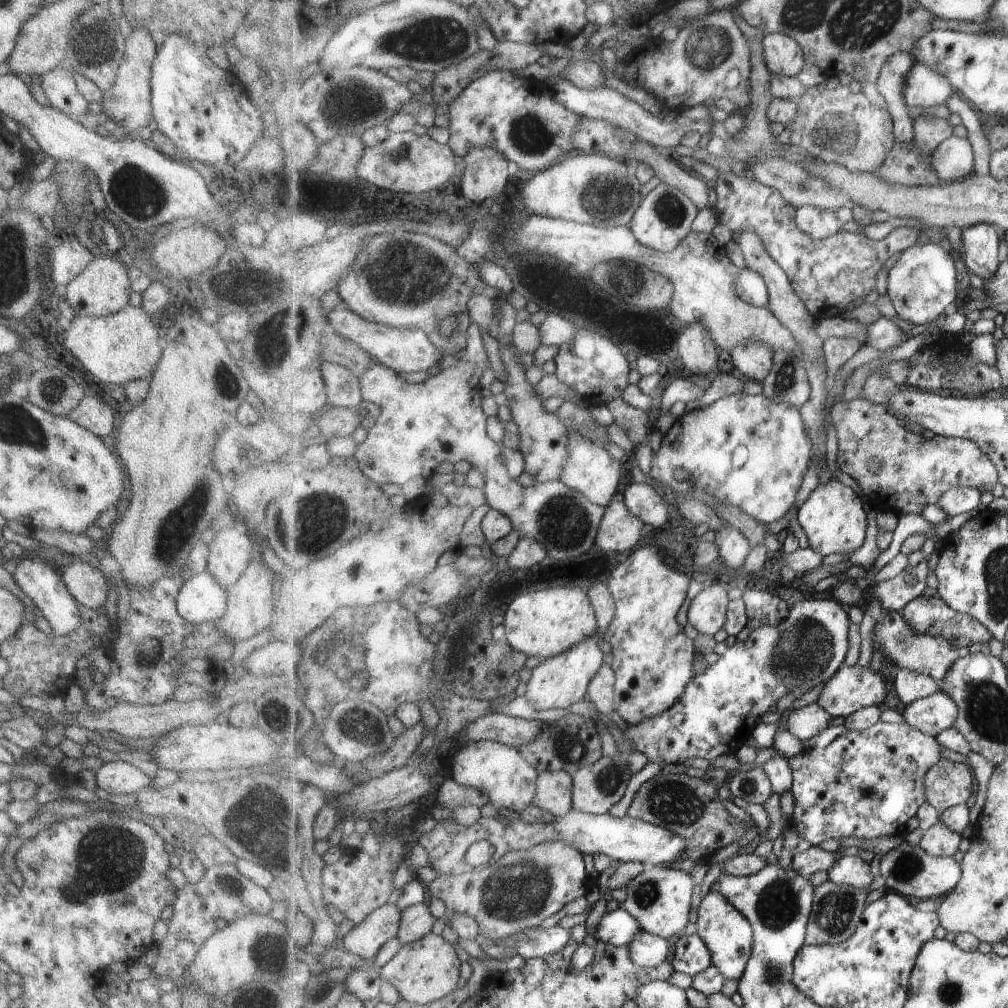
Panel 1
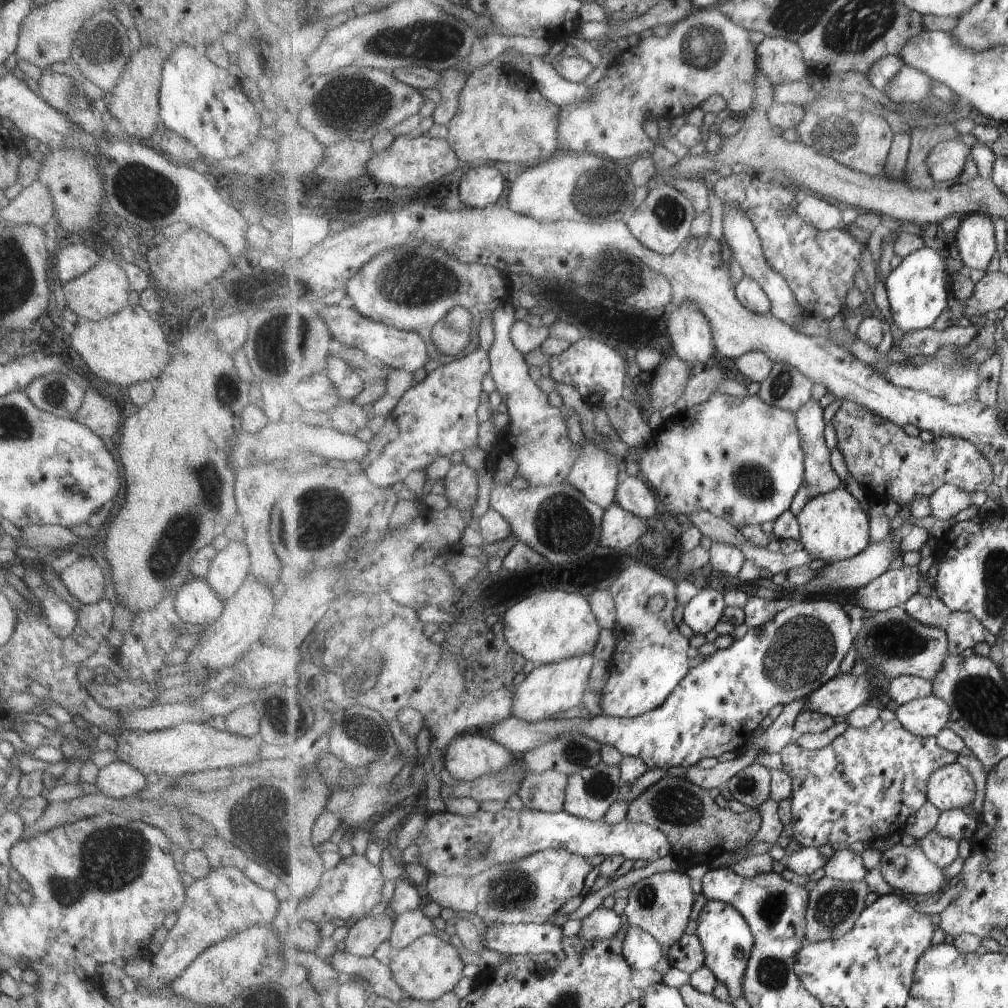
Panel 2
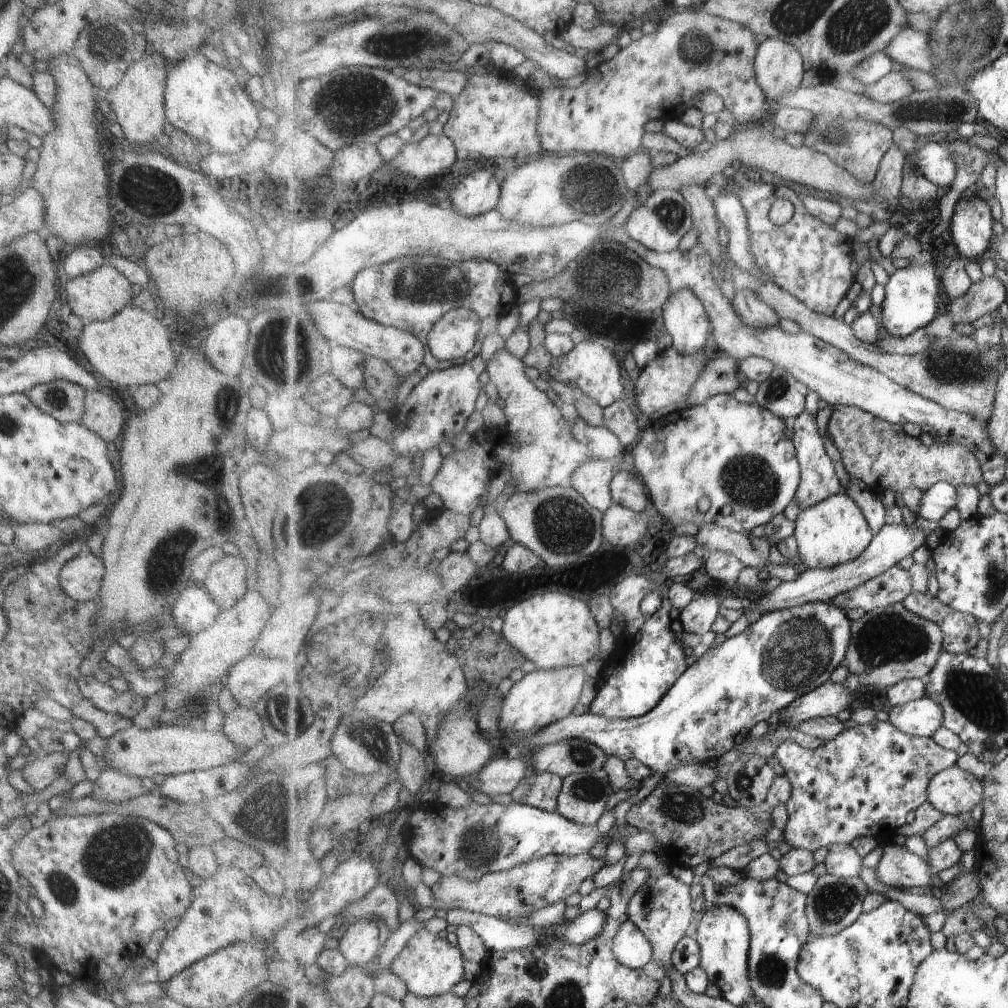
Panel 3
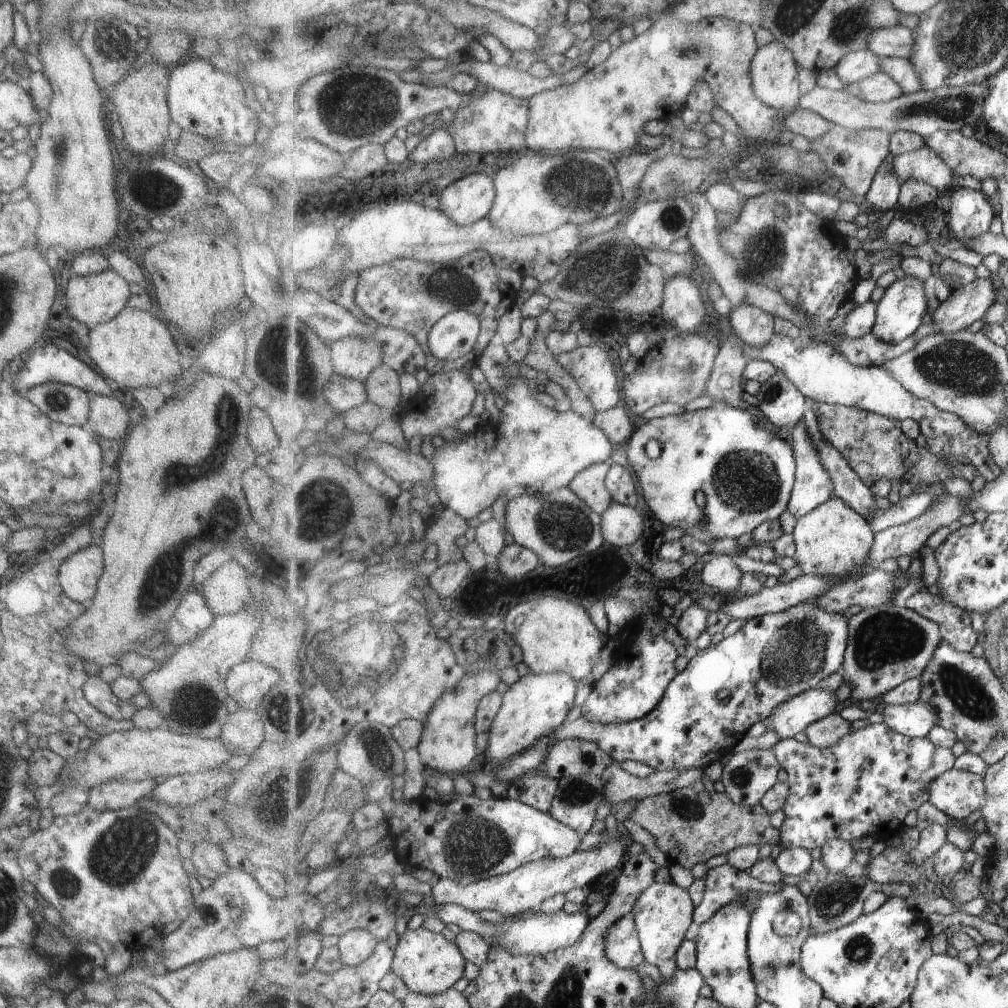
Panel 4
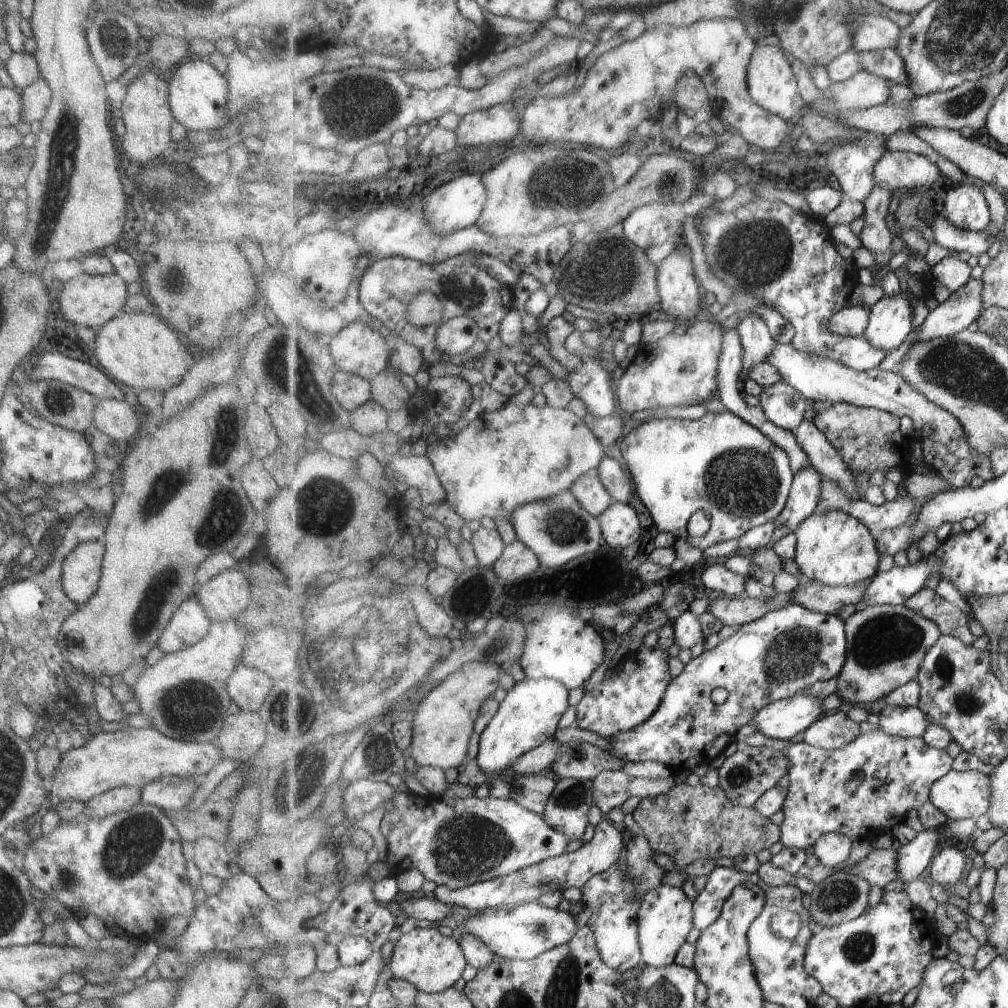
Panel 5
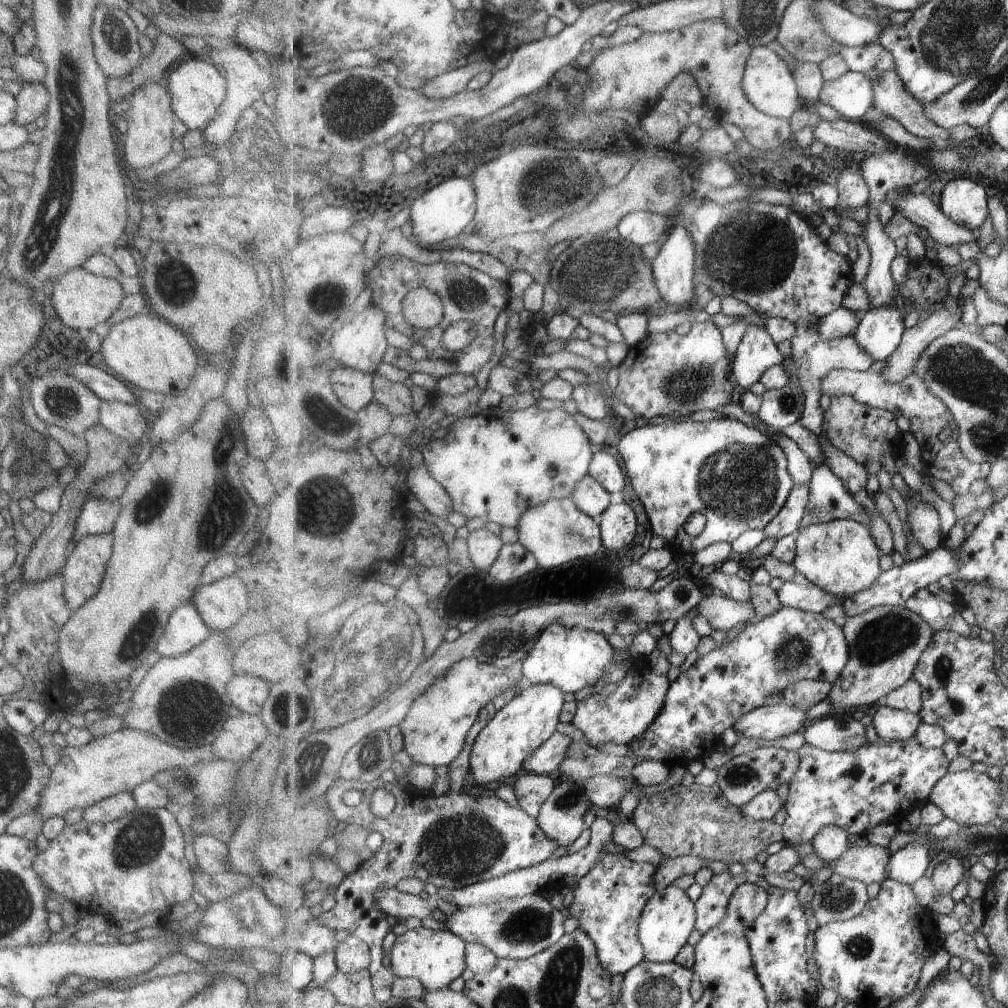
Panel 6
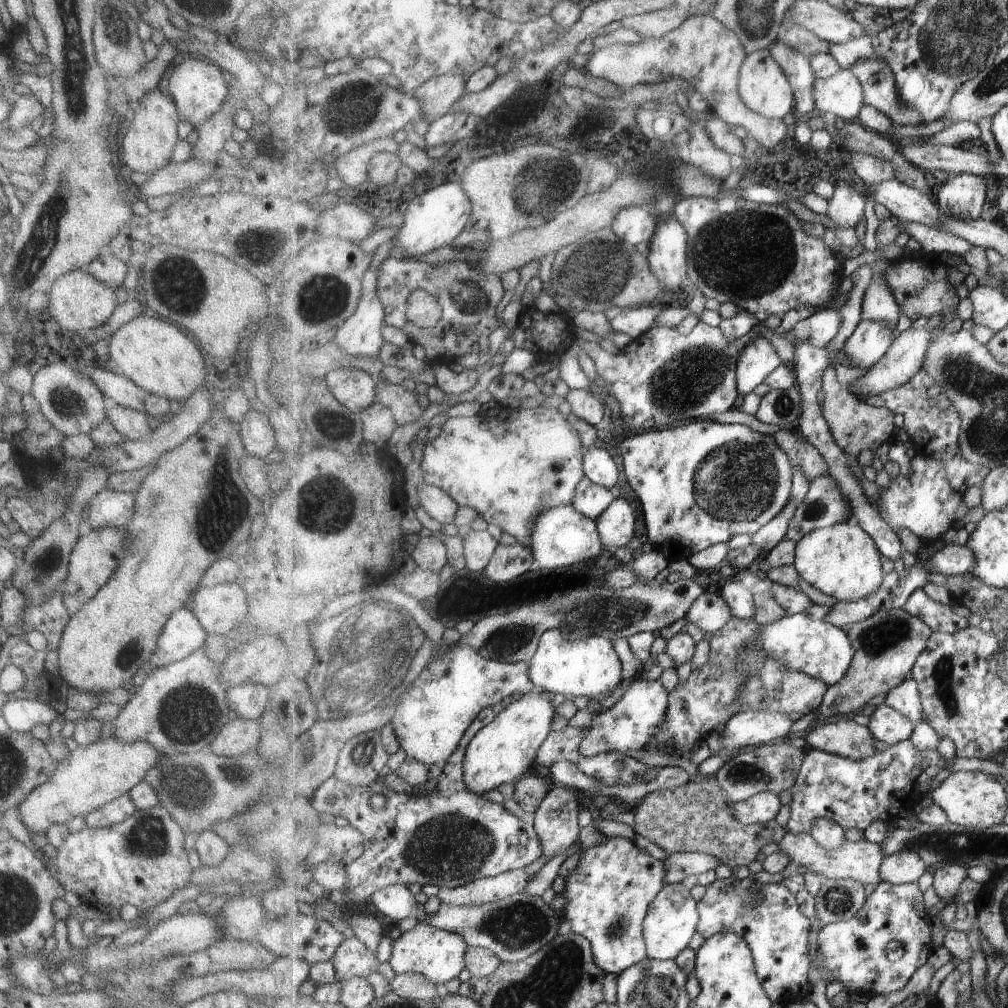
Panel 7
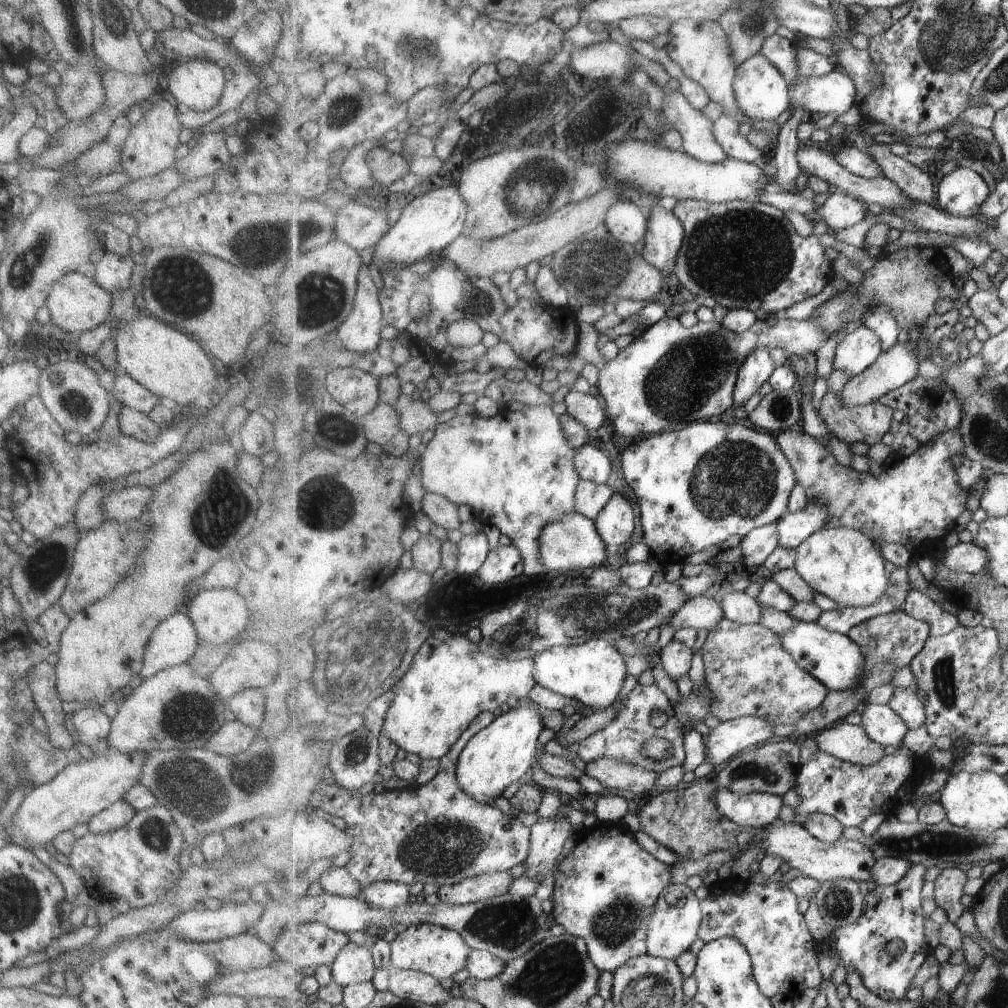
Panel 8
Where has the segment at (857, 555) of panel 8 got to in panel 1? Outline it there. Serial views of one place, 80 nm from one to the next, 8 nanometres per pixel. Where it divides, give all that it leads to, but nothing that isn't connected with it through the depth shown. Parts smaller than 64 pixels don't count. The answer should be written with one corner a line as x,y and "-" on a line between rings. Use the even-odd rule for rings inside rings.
836,479
826,485
818,485
811,492
809,498
798,508
796,515
810,540
810,547
823,556
837,554
837,552
848,556
855,554
867,540
867,512
865,512
861,497
857,495
853,488
845,486

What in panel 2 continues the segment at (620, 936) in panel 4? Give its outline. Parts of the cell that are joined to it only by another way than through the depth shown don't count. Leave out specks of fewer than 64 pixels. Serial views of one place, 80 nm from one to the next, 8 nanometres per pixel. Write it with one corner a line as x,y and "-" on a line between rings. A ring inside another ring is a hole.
628,927
622,953
634,969
653,969
669,951
669,946
662,945
641,927

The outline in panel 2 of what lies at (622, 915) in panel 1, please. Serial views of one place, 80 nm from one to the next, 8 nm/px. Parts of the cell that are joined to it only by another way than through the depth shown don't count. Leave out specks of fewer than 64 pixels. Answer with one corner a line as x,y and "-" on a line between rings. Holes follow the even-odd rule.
601,906
581,920
582,926
577,937
586,941
613,938
620,933
621,929
625,930
626,927
630,927
624,918
625,916
617,914
613,908
607,909

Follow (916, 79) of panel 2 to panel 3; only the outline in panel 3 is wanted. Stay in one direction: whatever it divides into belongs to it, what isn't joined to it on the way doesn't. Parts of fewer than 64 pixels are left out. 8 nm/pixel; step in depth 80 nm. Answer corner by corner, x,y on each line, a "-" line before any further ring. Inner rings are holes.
893,70
887,76
880,78
878,83
864,85
863,94
880,103
894,103
913,91
915,91
913,84
903,74

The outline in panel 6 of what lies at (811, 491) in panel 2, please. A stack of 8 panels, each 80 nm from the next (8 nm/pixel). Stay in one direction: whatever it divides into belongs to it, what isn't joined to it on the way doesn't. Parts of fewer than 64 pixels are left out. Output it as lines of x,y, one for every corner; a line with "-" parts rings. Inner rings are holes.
810,484
794,485
789,500
780,513
764,528
766,537
773,538
774,542
792,535
800,527
809,502

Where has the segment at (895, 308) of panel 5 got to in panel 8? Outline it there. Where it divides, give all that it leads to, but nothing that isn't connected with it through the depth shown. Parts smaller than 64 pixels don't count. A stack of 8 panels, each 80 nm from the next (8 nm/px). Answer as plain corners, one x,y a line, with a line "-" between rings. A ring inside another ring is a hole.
863,324
838,344
834,367
849,374
850,378
856,377
873,366
883,353
884,348
878,334

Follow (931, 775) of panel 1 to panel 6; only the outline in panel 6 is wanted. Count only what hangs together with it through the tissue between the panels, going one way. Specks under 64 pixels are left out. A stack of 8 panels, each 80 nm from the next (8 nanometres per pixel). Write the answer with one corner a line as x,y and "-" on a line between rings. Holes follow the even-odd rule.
971,769
947,773
933,787
929,800
936,804
945,816
959,824
986,825
1000,813
1002,790
1000,784
987,773
973,772

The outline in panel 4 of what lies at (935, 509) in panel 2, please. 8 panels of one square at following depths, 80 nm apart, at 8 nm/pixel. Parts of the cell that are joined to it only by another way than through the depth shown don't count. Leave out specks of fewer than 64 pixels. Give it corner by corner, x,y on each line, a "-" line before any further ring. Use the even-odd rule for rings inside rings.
937,483
924,493
917,491
909,496
900,496
899,501
886,509
875,509
867,520
870,521
873,532
877,534
886,528
902,525
920,517
932,509
933,503
938,501
941,495
946,494
945,488

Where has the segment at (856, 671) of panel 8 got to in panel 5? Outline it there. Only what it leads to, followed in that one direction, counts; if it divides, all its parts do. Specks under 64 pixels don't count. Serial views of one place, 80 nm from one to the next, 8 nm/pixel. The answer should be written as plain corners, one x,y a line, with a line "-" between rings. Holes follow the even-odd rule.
789,603
788,605
783,606
783,608
771,611
760,619
742,626
734,635
721,641
715,648
703,650
698,657
691,659
686,664
681,674
675,677
672,680
672,684
668,686
664,701
661,703
661,706
657,708
656,713
649,718
647,722
640,724
634,729
626,730
624,733
619,733
615,738
610,739
613,743
613,749
611,749
610,752
617,755
619,758
622,758
625,762
658,762
675,770
691,770
693,766
699,766
699,764
708,765
709,762
711,762
713,758
717,758
719,754
723,758
723,752
725,752
725,748
731,744
731,740
735,739
737,730
739,730
741,726
745,726
745,724
750,724
752,718
755,718
767,705
771,705
772,702
780,701
781,699
793,698
797,693
805,691
808,686
815,685
817,681
830,681
831,679
836,679
845,666
847,646
845,620
839,615
826,615
818,613
817,611
813,612
812,610
795,603
-
717,688
724,688
728,692
728,697
721,704
715,704
713,698
711,698
713,690
717,690

